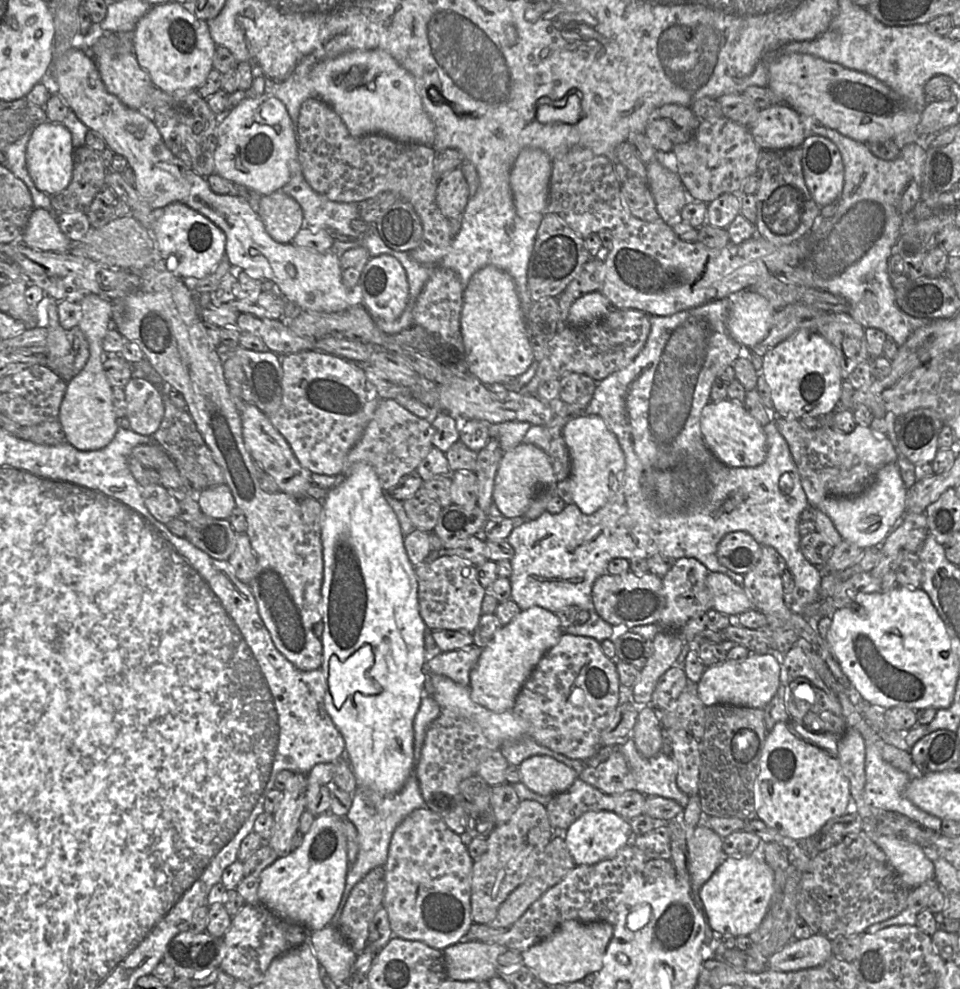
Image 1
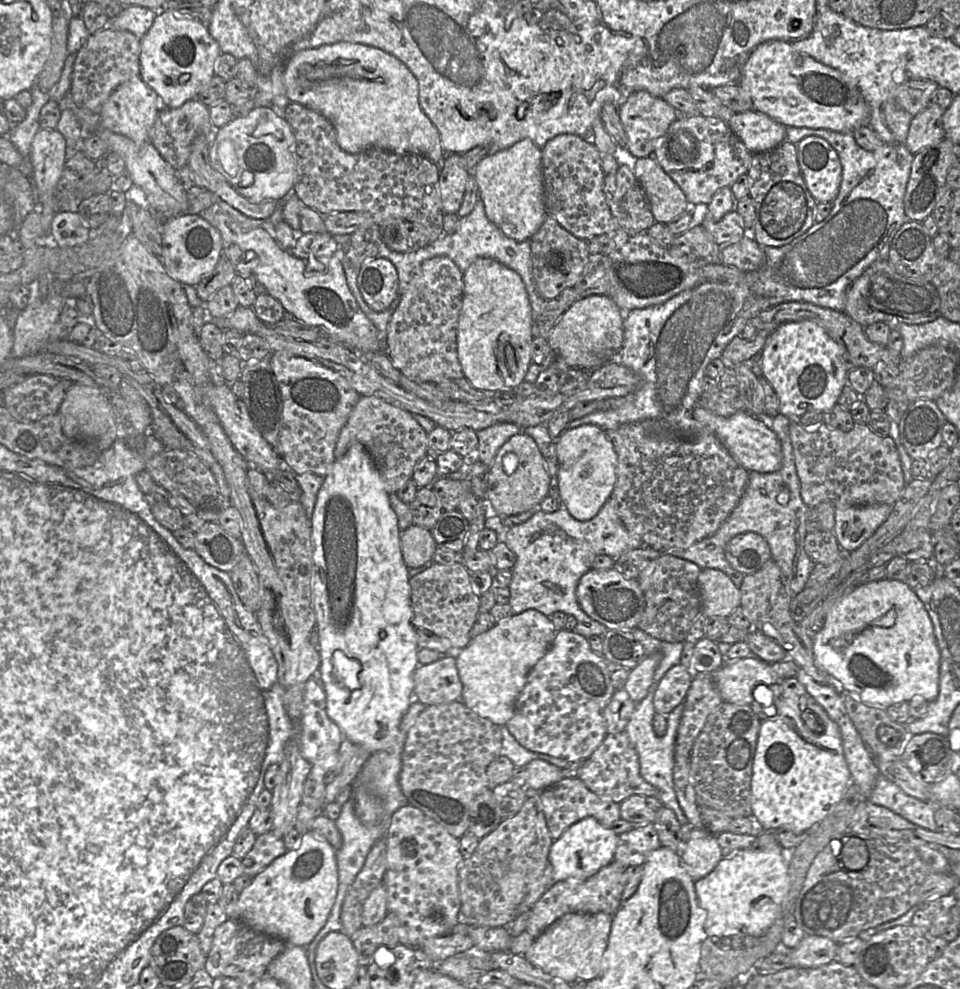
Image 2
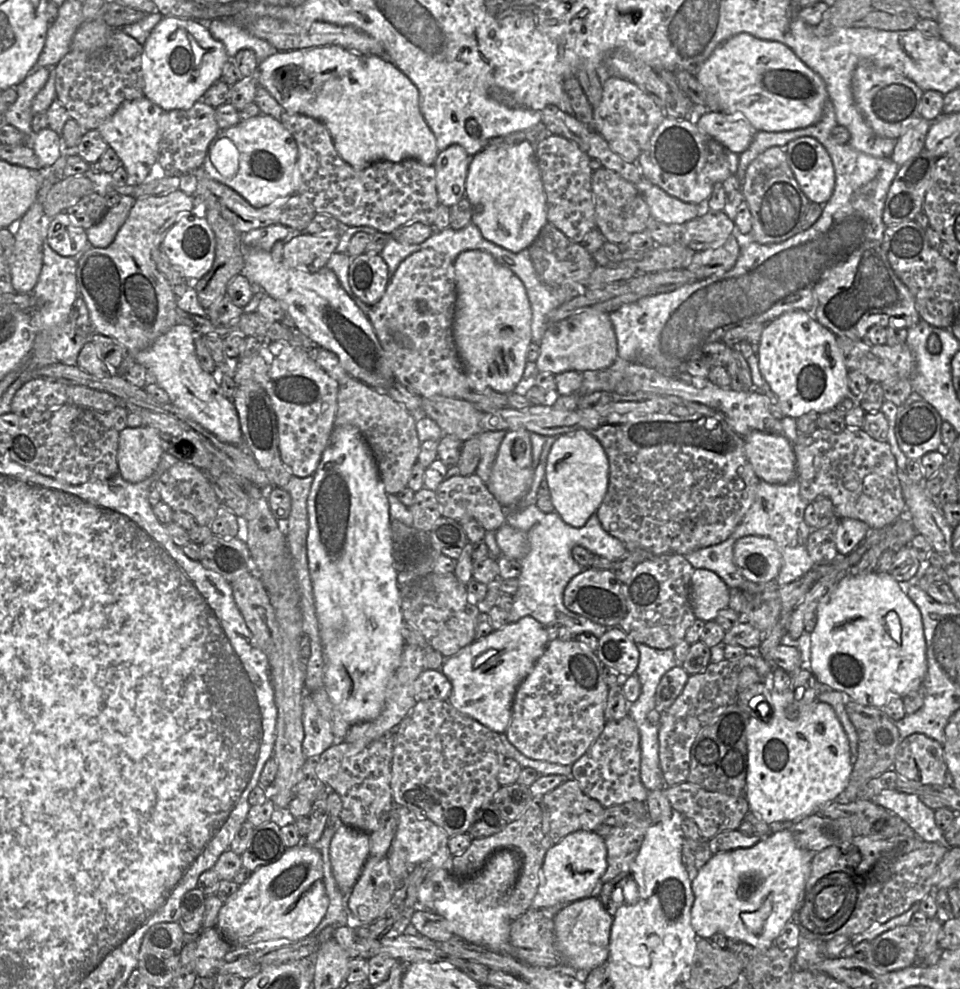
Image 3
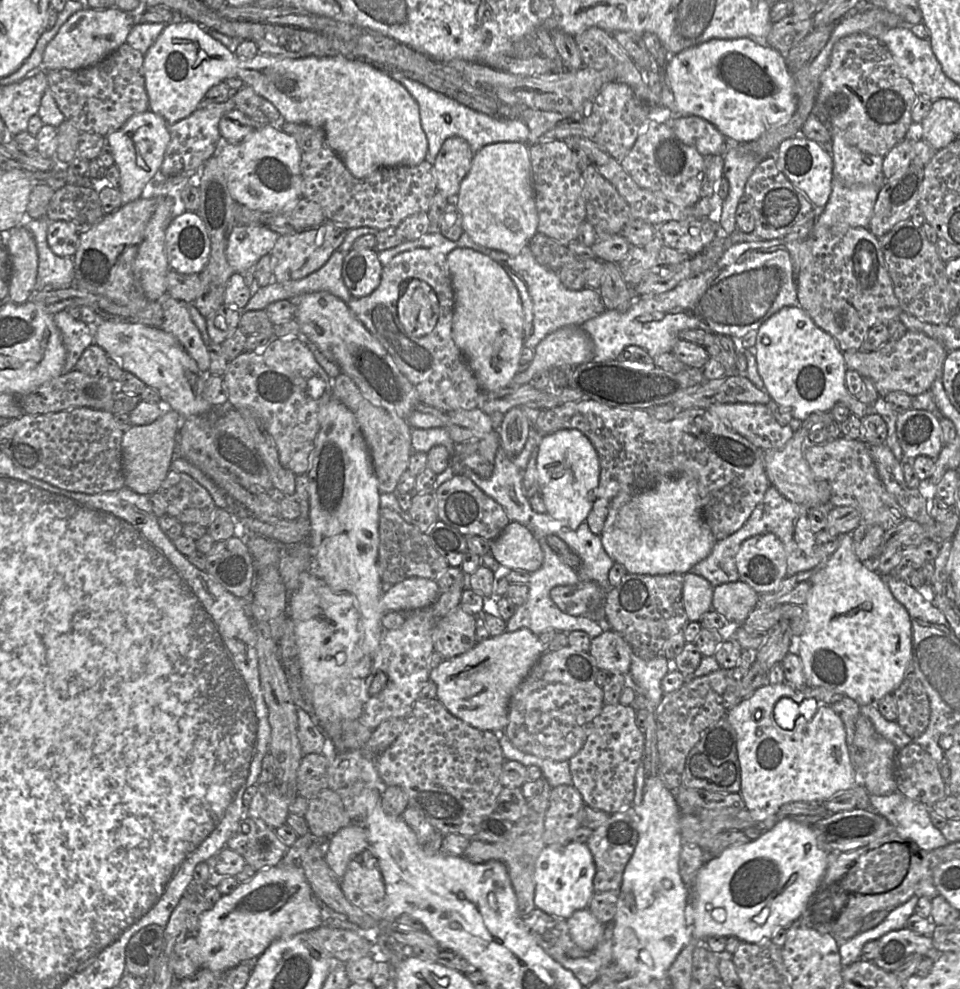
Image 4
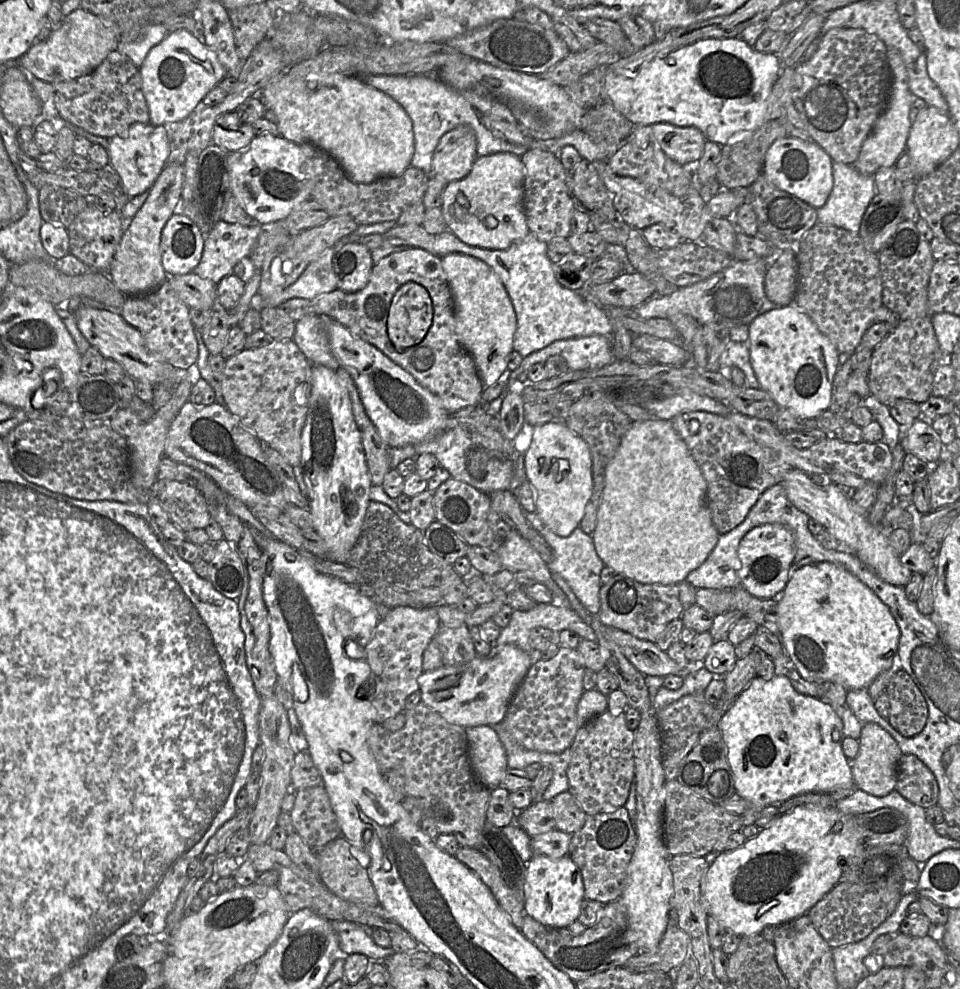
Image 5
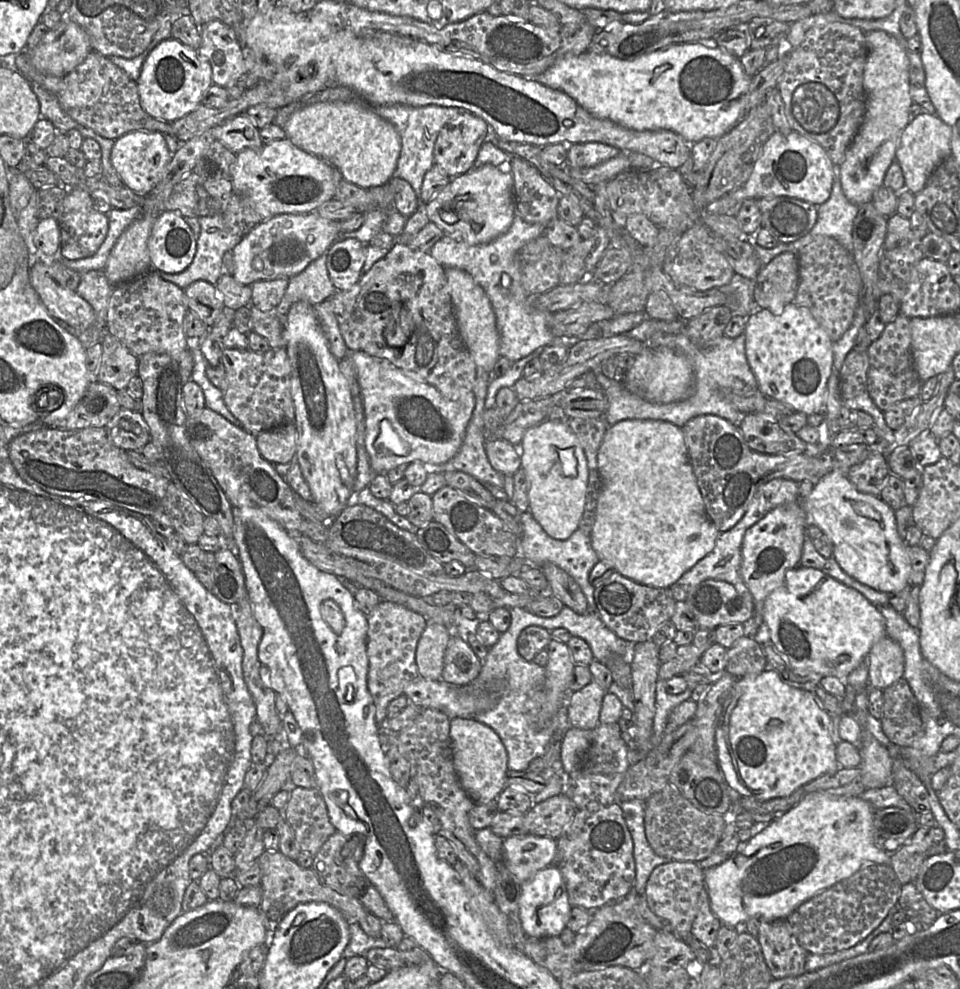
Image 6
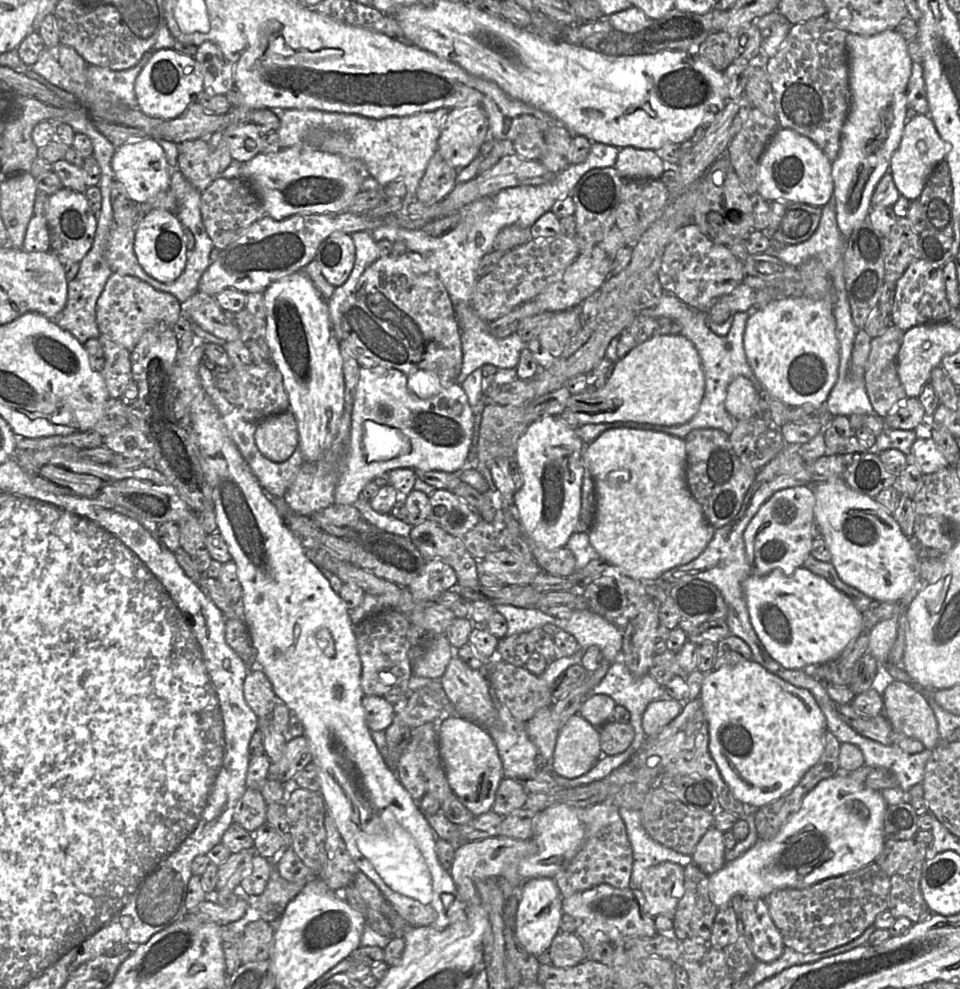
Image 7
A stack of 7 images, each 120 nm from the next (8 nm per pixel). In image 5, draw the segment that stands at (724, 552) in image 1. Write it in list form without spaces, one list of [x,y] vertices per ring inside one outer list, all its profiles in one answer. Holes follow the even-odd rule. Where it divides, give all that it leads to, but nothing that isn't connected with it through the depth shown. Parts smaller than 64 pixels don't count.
[[[767,523],[752,528],[739,547],[740,579],[742,587],[760,599],[778,597],[787,586],[794,568],[796,545],[792,532],[777,523]]]

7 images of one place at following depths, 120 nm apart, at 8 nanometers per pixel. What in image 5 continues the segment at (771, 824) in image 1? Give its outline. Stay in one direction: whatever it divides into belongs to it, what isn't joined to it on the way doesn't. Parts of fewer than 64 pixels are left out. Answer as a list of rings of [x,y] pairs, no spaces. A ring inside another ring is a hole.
[[[776,675],[771,679],[756,677],[721,717],[719,728],[734,773],[736,794],[749,802],[749,809],[742,815],[744,826],[754,824],[767,806],[781,804],[796,795],[855,787],[852,763],[842,749],[846,736],[838,710],[820,698],[797,692],[785,675]]]

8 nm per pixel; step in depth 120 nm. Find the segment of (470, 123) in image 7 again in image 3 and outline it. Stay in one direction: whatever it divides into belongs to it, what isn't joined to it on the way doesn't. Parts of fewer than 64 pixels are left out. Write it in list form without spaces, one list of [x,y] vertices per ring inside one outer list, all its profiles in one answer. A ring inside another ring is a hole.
[[[458,144],[438,153],[434,163],[438,201],[451,207],[465,196],[466,177],[471,157]]]

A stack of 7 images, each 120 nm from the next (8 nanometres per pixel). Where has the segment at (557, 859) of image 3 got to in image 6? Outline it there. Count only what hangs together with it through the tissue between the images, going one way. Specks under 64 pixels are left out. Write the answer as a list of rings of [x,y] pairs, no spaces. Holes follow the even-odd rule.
[[[555,865],[539,870],[522,884],[520,918],[526,936],[559,936],[566,928],[571,909],[563,875]]]

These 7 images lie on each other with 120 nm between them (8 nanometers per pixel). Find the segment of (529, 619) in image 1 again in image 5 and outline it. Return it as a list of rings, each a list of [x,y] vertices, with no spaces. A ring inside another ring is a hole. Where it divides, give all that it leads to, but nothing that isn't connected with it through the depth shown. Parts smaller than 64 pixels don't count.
[[[492,644],[492,653],[487,657],[477,656],[457,667],[443,665],[433,671],[423,671],[418,678],[421,703],[463,728],[501,723],[532,664],[532,656],[520,647],[514,644],[495,647]]]

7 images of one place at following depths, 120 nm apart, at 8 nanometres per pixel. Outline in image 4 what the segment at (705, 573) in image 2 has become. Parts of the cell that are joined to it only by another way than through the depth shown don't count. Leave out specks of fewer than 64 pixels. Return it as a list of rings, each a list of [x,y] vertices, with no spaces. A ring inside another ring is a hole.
[[[692,571],[684,574],[683,603],[689,621],[699,621],[701,616],[712,609],[714,586],[703,576]]]

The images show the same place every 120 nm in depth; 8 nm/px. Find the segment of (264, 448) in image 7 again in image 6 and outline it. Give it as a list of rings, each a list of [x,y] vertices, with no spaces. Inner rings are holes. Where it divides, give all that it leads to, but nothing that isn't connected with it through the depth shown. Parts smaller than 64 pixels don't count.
[[[286,423],[255,436],[261,456],[272,464],[296,460],[297,438],[294,423]]]

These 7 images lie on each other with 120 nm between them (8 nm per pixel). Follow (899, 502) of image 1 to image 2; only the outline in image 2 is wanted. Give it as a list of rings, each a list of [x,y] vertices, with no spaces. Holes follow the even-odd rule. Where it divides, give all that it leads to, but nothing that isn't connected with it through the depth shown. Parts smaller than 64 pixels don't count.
[[[876,503],[835,508],[833,533],[841,549],[852,552],[887,519],[893,505]]]

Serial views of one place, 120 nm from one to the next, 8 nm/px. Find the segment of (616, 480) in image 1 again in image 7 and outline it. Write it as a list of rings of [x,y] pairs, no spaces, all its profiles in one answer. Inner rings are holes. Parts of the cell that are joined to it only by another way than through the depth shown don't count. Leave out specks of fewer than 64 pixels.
[[[546,416],[530,423],[516,446],[514,460],[523,476],[523,485],[513,495],[519,522],[525,533],[549,550],[565,547],[577,524],[581,508],[583,481],[583,441],[556,416]]]

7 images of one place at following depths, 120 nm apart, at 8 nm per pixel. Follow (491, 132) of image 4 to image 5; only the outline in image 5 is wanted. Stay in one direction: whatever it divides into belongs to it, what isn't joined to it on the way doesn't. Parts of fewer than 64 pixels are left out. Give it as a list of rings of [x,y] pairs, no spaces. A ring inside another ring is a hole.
[[[356,75],[369,86],[376,88],[397,101],[412,121],[414,133],[414,154],[410,166],[419,168],[427,174],[432,173],[434,151],[440,138],[459,125],[470,126],[477,139],[477,156],[487,156],[499,152],[518,157],[528,148],[495,137],[482,122],[479,113],[465,101],[459,93],[440,82],[435,77],[415,75]]]

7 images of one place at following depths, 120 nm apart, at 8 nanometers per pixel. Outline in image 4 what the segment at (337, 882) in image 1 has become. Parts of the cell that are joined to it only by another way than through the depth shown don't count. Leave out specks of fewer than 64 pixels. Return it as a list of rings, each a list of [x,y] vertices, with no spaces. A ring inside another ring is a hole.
[[[278,865],[255,873],[236,889],[222,895],[215,905],[200,915],[198,930],[189,934],[196,938],[196,963],[199,969],[225,973],[249,959],[258,959],[268,946],[279,938],[309,932],[323,925],[322,905],[314,895],[300,867],[282,868]]]

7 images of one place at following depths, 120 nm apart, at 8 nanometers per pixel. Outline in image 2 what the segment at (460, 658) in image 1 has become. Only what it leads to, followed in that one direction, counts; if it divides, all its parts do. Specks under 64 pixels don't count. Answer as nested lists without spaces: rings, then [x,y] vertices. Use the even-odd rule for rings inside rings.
[[[442,654],[439,660],[431,664],[418,665],[413,673],[413,698],[426,706],[457,701],[461,698],[462,688],[455,654]]]

